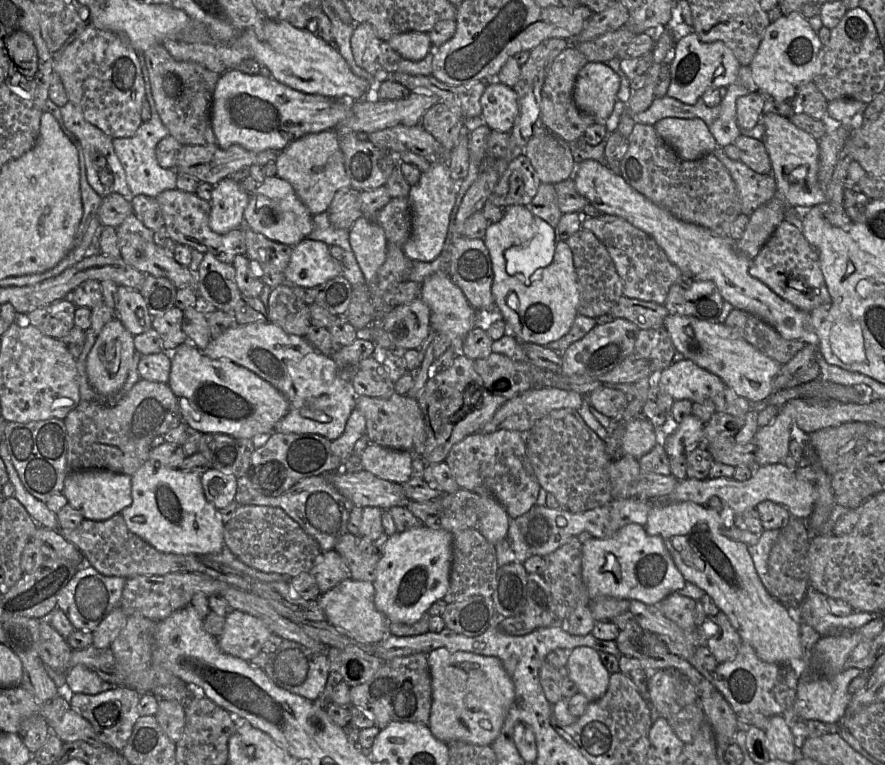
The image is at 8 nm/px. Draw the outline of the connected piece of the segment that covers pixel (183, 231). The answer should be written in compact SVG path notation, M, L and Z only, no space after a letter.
M179 189L165 190L158 194L156 200L159 204L164 228L171 239L176 243L188 245L202 253L211 253L218 260L232 264L237 255L246 254L246 243L242 228L234 229L226 234L214 232L210 225L210 202L199 198L195 193Z

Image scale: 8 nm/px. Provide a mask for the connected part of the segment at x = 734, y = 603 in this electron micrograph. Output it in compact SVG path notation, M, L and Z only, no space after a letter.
M652 502L645 531L648 535L663 539L676 567L686 582L701 588L710 596L721 612L729 619L743 642L749 644L757 656L768 663L788 663L798 669L798 661L803 657L801 642L801 620L795 612L776 600L765 588L755 569L748 546L725 534L728 518L714 509L693 502Z

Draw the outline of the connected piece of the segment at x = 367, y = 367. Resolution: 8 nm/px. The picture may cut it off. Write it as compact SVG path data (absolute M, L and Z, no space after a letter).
M373 357L361 362L351 386L356 396L387 399L395 393L394 382L390 379L387 370Z

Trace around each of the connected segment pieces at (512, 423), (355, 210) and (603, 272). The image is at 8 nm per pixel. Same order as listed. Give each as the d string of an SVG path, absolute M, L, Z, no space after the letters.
M533 387L501 406L478 432L507 430L527 435L539 420L551 412L561 409L578 411L582 403L583 396L574 391Z
M346 187L338 190L329 206L331 224L339 229L349 230L363 213L360 209L360 191Z
M586 229L579 230L566 242L572 250L578 279L579 304L577 313L594 319L608 315L624 294L623 282L606 246L591 231Z

